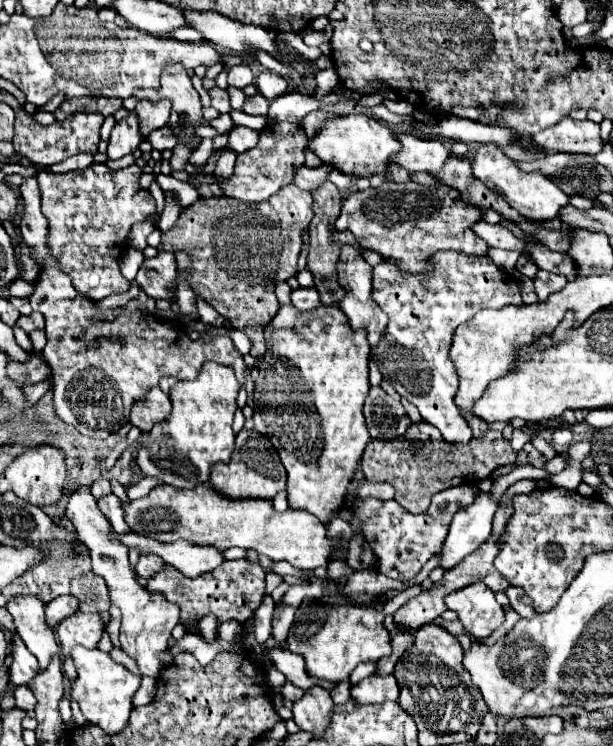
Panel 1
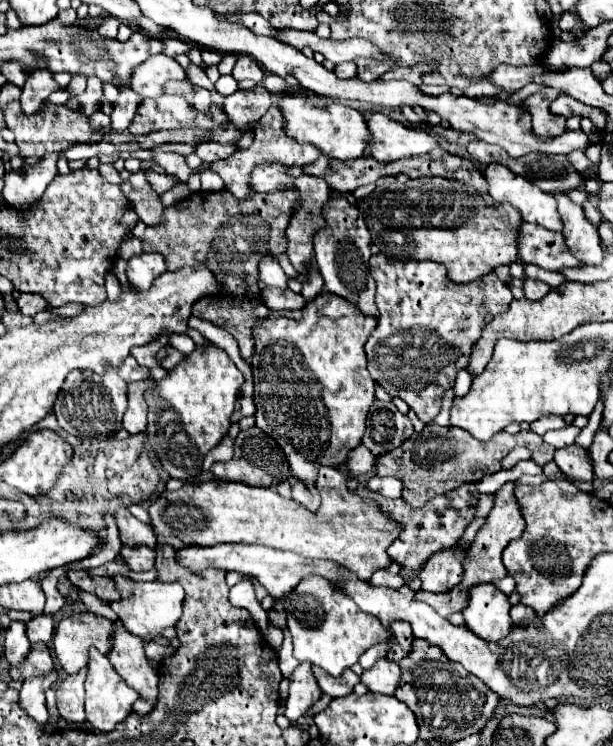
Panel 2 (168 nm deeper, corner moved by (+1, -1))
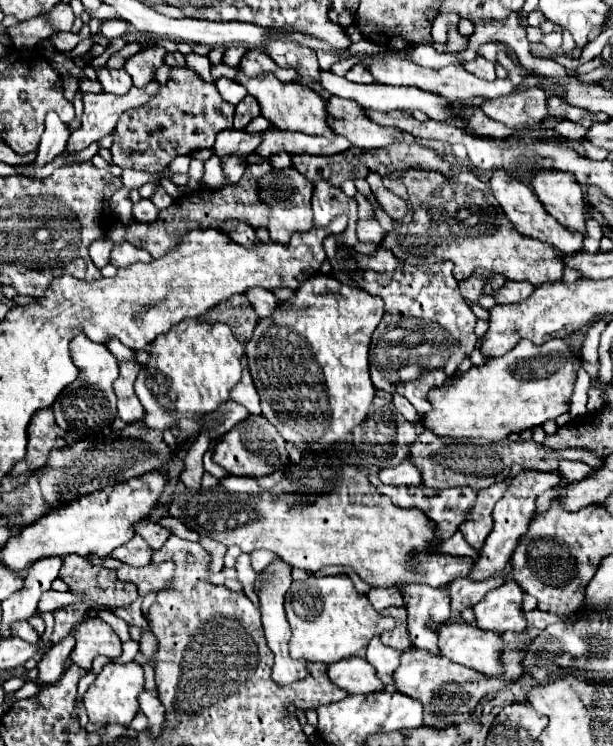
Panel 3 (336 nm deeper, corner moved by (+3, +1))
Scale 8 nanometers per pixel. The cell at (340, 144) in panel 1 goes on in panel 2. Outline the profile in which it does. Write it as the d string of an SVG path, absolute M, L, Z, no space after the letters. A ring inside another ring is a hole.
M286 99L282 105L282 115L286 117L286 133L300 145L314 145L324 155L334 159L358 159L372 155L372 133L360 111L344 105L310 105L300 99Z

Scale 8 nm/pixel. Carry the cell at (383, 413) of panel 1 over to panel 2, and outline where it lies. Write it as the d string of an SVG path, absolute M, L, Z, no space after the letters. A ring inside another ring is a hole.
M376 403L366 419L362 443L374 453L386 453L400 447L414 433L410 419L396 409L394 403Z

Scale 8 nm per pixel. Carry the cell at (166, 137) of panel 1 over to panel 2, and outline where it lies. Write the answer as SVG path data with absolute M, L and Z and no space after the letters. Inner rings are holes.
M200 143L196 145L196 155L202 159L202 165L210 165L216 159L226 159L230 153L234 153L236 145L220 145L220 143Z

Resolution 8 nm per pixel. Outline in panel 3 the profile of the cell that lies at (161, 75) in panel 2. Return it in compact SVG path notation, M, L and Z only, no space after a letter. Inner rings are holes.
M148 47L148 49L142 49L140 53L126 59L124 69L130 73L136 87L144 87L144 85L148 85L152 81L154 71L160 65L164 65L164 55L166 55L166 49Z

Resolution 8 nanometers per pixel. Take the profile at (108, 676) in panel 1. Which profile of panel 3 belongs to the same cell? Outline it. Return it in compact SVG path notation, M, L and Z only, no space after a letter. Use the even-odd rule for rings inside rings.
M132 661L126 665L116 665L116 663L104 665L102 673L96 677L96 681L90 685L90 689L84 695L88 719L92 723L118 723L118 725L128 727L130 721L140 711L138 695L142 691L144 691L144 671L138 663Z

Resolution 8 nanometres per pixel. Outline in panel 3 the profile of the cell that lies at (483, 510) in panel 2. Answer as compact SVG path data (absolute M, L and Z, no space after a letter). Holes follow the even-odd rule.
M513 464L510 470L510 475L500 481L498 485L492 485L488 489L482 489L478 491L478 499L476 499L476 505L474 509L468 513L466 521L460 525L460 531L464 533L464 539L466 543L476 551L480 553L488 533L492 531L492 509L496 505L498 499L502 499L502 495L506 493L508 485L512 477L523 471L523 467L519 464Z

